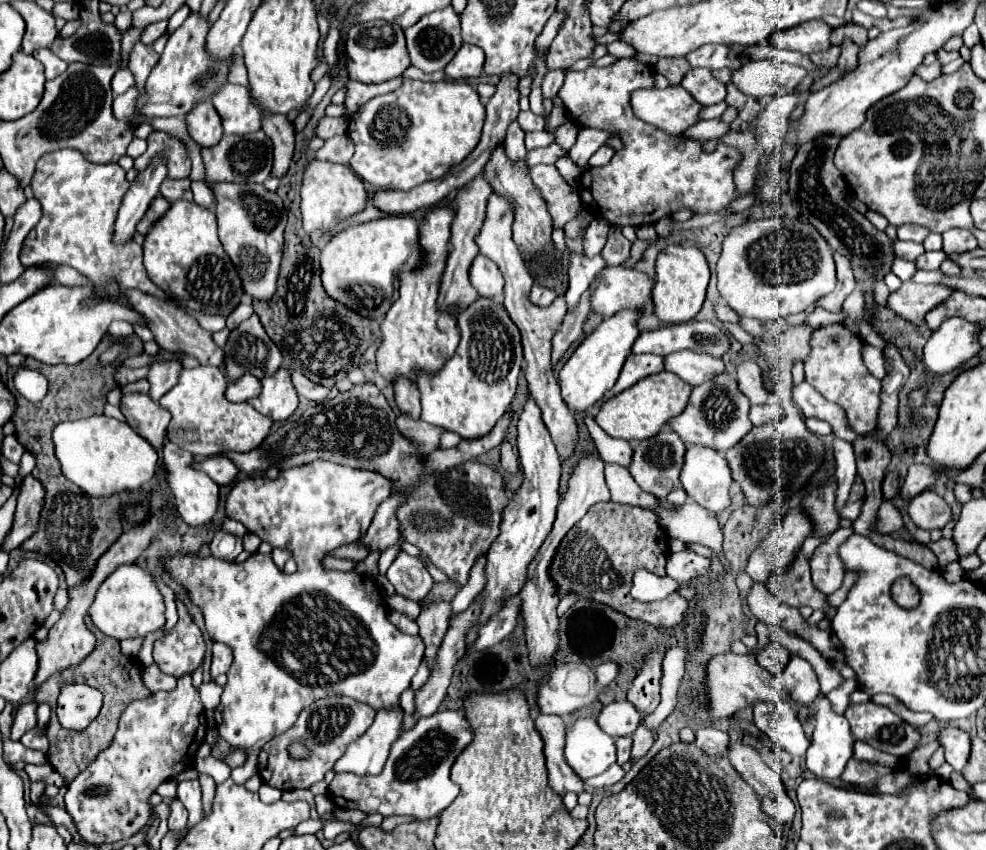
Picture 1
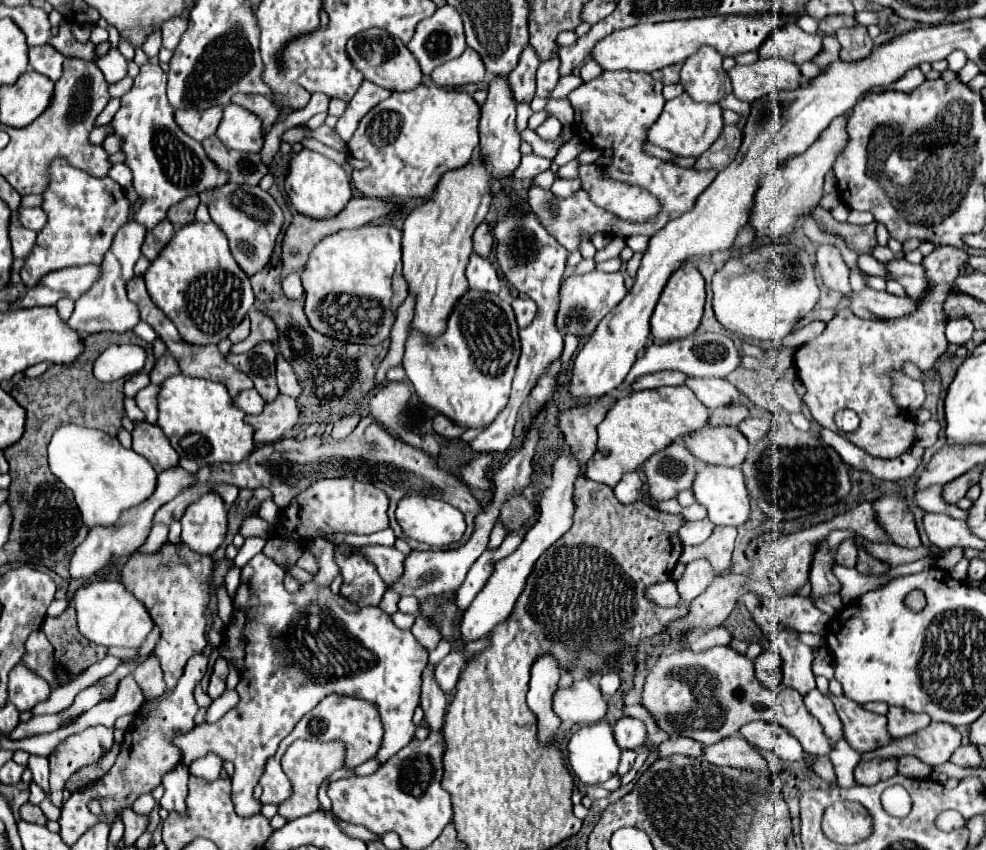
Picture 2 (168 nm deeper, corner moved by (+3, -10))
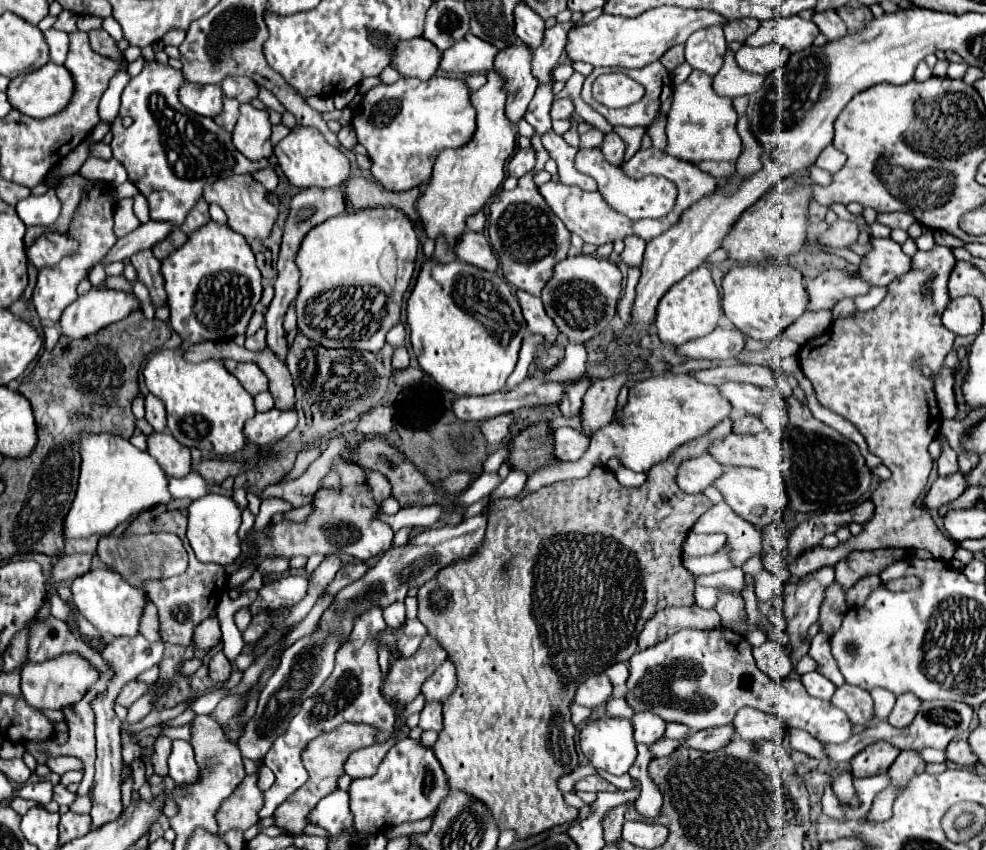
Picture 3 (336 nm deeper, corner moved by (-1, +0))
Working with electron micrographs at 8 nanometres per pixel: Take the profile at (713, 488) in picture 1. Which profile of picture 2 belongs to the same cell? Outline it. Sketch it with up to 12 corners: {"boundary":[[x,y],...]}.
{"boundary":[[696,458],[694,496],[718,526],[742,526],[750,496],[740,466]]}

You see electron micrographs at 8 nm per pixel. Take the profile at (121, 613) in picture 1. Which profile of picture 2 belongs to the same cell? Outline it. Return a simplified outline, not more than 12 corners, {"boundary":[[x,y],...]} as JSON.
{"boundary":[[120,582],[72,596],[90,642],[138,648],[154,626]]}

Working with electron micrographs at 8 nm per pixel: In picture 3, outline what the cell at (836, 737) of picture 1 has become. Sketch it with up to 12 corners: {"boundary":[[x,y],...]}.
{"boundary":[[820,672],[802,676],[806,692],[820,700],[832,700],[836,686]]}

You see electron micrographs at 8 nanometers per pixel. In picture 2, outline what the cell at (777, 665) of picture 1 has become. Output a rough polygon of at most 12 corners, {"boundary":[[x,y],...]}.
{"boundary":[[776,650],[756,660],[756,678],[768,686],[782,684],[782,660]]}

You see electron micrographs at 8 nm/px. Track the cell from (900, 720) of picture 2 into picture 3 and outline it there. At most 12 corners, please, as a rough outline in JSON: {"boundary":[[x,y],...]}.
{"boundary":[[900,694],[888,722],[896,728],[910,724],[922,700]]}

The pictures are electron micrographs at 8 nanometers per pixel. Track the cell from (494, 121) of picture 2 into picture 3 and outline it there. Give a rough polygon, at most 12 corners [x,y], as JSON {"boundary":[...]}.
{"boundary":[[522,42],[494,58],[508,94],[506,118],[520,122],[538,86]]}

